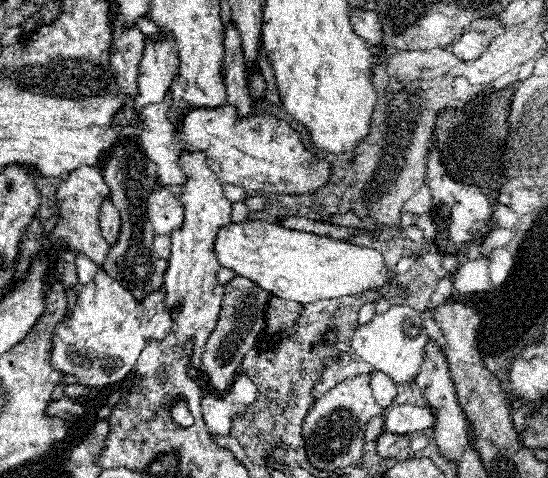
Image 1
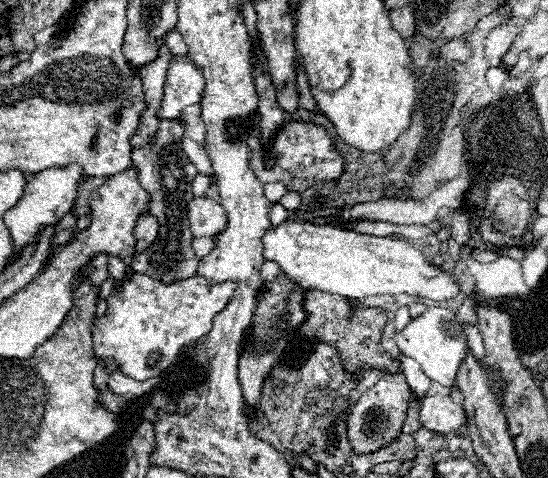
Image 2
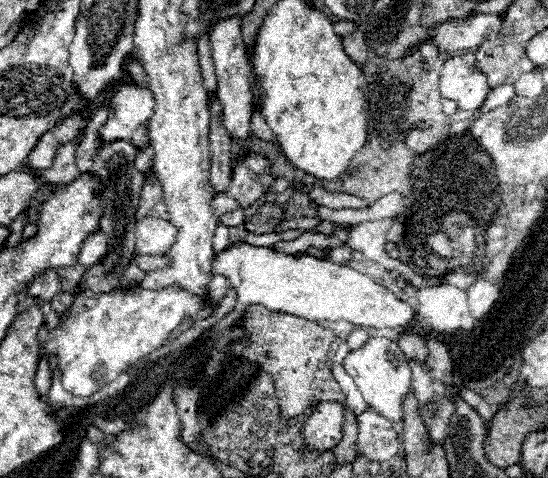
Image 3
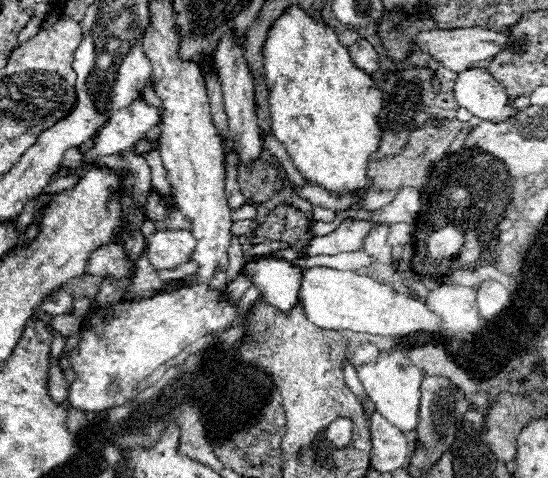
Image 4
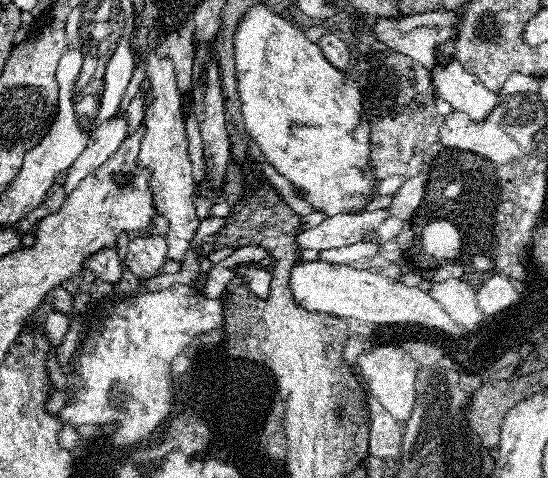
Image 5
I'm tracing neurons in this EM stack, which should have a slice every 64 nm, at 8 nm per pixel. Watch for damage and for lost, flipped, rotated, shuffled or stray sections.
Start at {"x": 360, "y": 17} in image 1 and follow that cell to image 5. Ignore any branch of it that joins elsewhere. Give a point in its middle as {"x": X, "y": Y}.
{"x": 334, "y": 49}

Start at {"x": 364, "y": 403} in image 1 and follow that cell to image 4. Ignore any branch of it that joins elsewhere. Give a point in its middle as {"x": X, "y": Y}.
{"x": 339, "y": 433}

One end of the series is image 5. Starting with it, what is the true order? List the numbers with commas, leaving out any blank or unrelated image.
5, 4, 3, 2, 1

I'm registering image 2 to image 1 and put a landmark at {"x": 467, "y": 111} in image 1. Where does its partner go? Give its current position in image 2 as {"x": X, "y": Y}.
{"x": 497, "y": 101}

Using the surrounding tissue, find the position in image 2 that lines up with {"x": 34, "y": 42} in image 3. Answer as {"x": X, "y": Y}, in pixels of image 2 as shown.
{"x": 81, "y": 32}

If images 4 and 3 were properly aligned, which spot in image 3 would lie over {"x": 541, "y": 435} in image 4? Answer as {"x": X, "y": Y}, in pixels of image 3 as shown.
{"x": 538, "y": 439}

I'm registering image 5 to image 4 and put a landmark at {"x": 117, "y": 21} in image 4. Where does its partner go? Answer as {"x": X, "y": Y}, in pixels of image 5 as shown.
{"x": 100, "y": 20}

